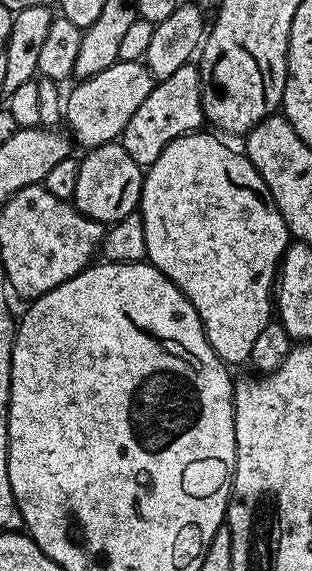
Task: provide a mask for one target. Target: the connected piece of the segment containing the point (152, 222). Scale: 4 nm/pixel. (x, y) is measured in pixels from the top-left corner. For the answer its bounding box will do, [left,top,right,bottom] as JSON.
[138,131,290,366]

